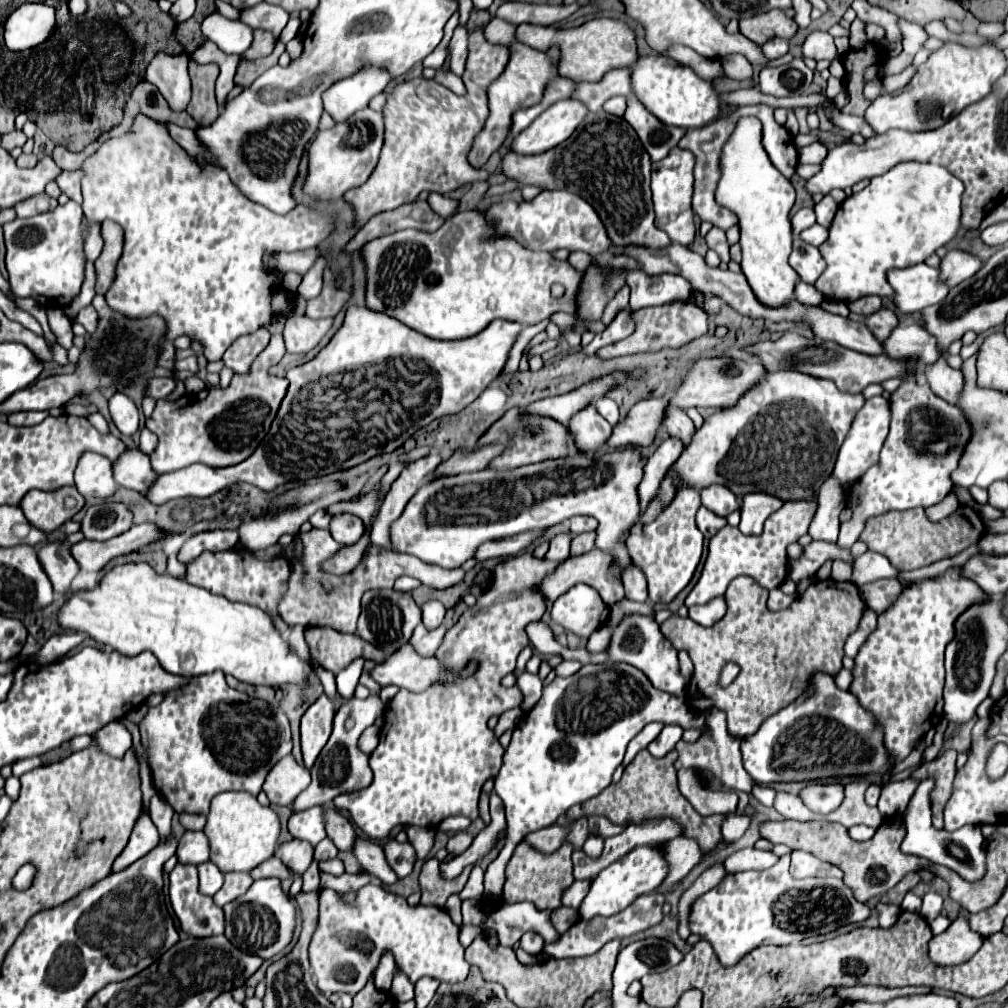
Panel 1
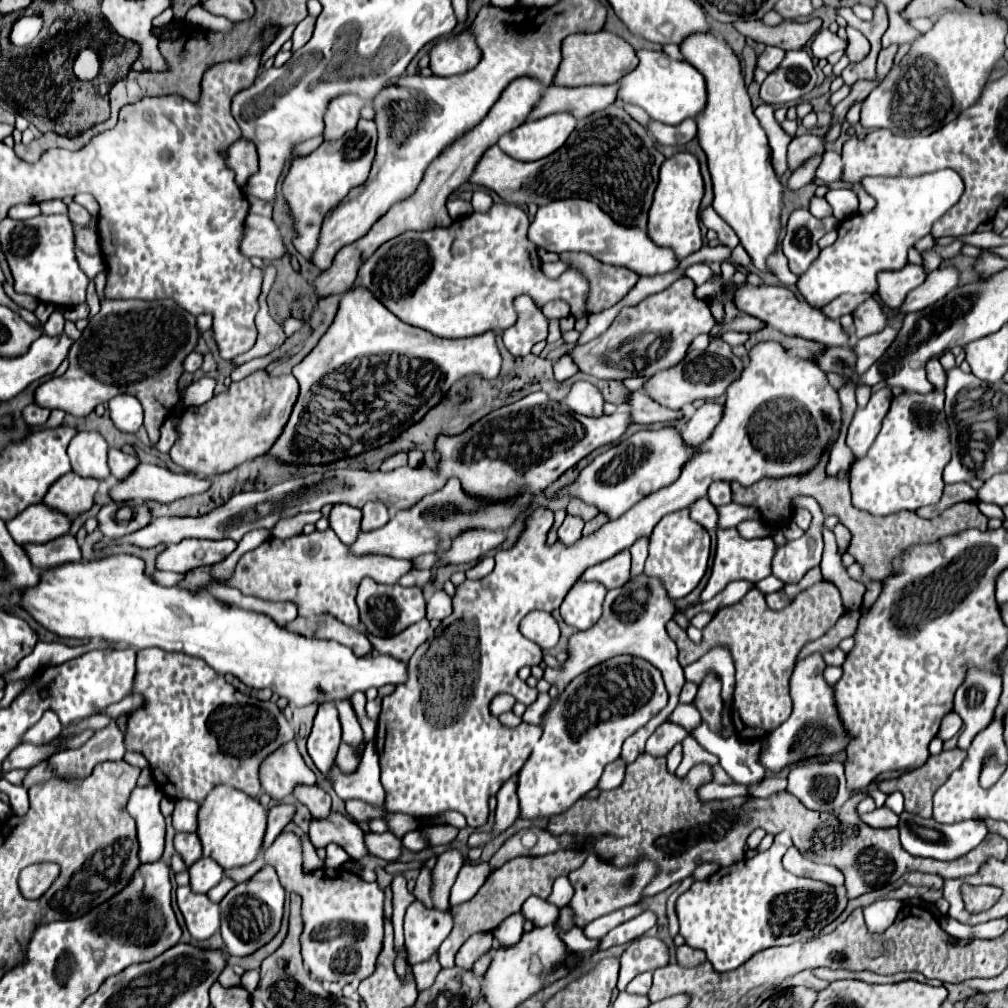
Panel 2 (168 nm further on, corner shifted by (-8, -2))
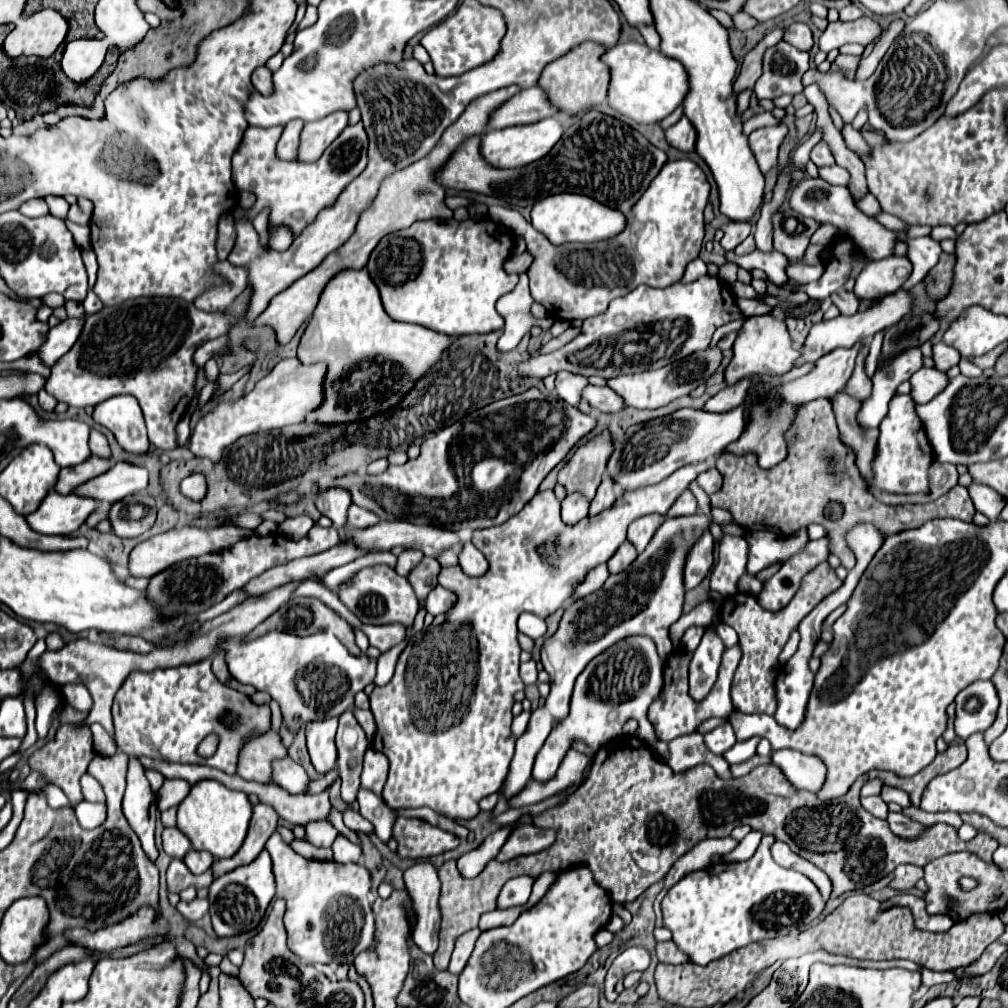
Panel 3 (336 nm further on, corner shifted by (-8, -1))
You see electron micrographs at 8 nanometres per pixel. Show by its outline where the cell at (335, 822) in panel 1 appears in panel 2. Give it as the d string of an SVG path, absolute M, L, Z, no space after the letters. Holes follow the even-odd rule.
M302 784L302 788L296 788L296 792L292 792L292 796L308 806L314 818L326 818L332 810L330 796L318 784Z

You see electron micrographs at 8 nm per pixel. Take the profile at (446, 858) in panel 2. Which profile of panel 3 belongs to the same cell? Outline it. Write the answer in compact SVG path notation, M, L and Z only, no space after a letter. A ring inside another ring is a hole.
M430 861L416 863L404 871L404 881L414 901L414 913L418 917L418 927L412 933L412 939L420 947L420 951L434 955L438 949L442 923L442 913L438 905L442 883L438 877L438 869Z

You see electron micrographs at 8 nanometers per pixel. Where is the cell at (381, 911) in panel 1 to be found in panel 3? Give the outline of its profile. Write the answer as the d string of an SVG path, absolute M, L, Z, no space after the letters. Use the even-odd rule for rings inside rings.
M278 833L268 839L266 851L274 865L276 895L286 899L284 925L288 931L288 947L302 963L328 965L336 951L346 957L346 963L352 963L362 951L376 947L376 919L368 903L372 875L364 865L304 859ZM328 907L332 907L332 915L328 915Z

